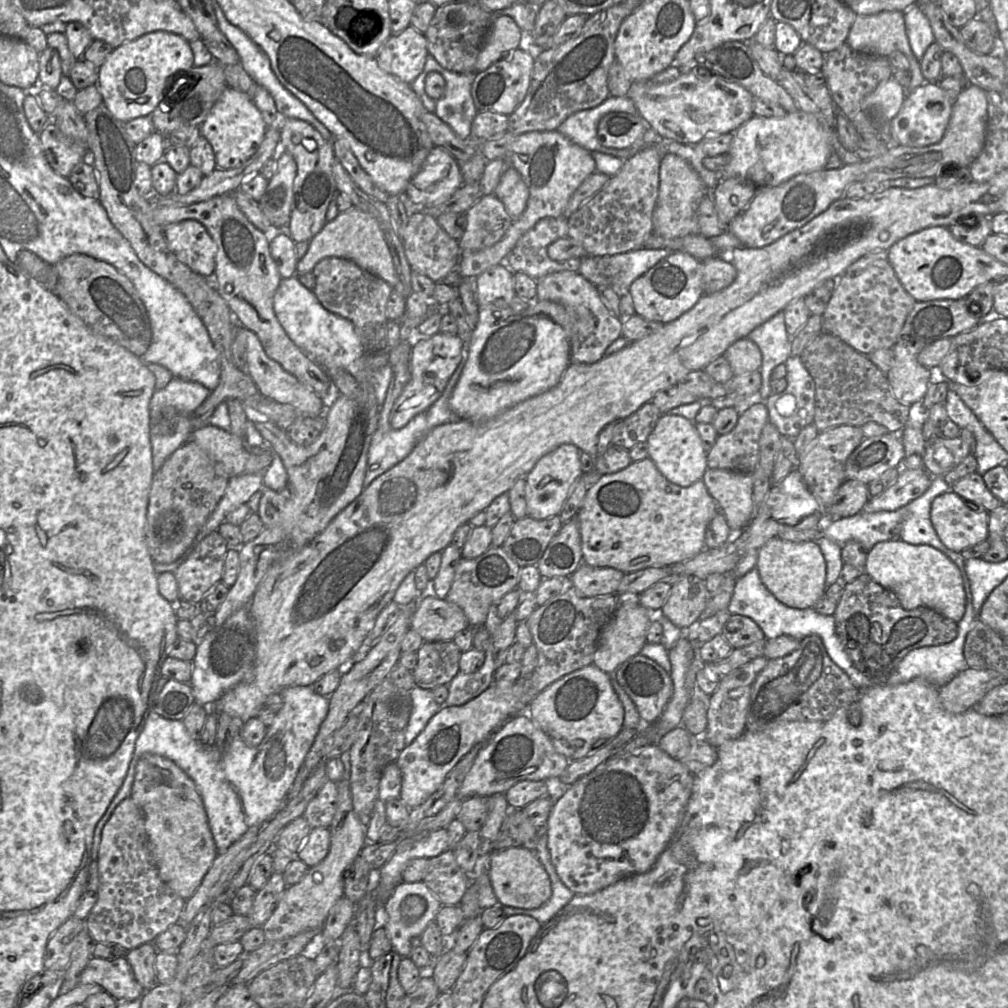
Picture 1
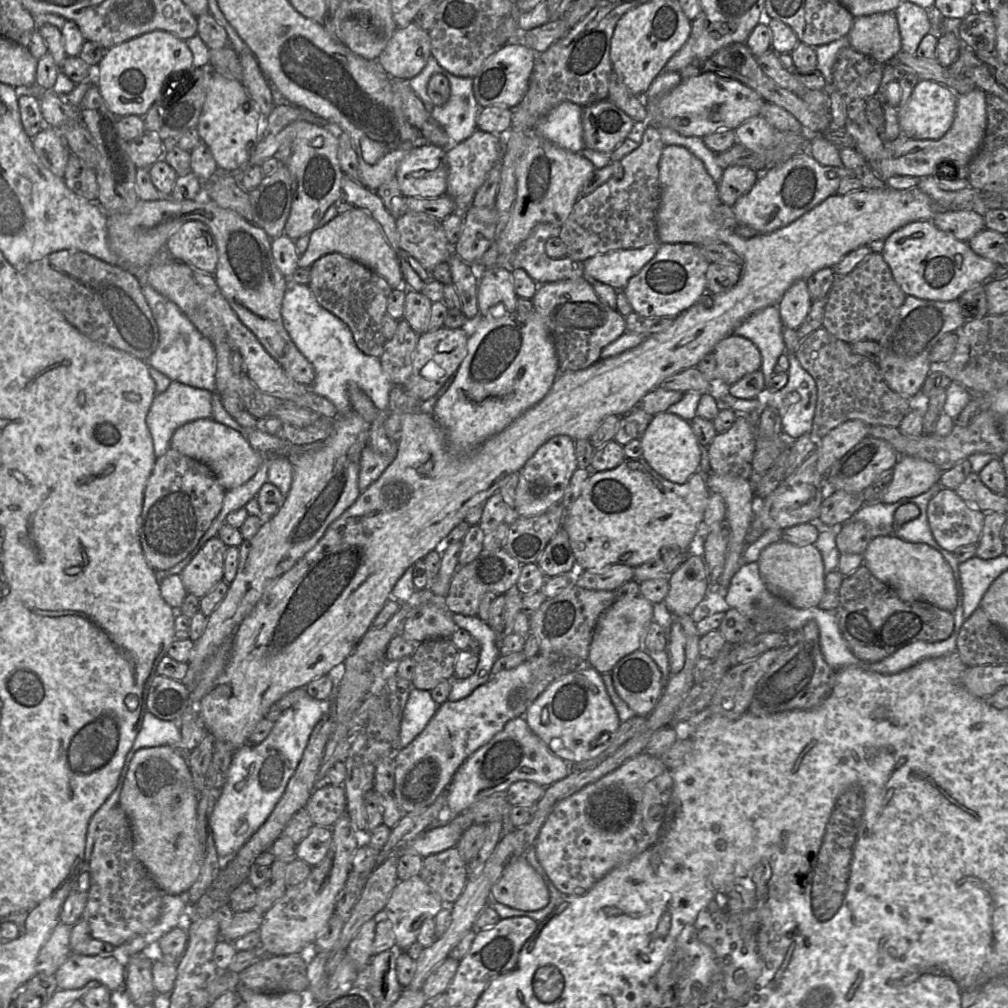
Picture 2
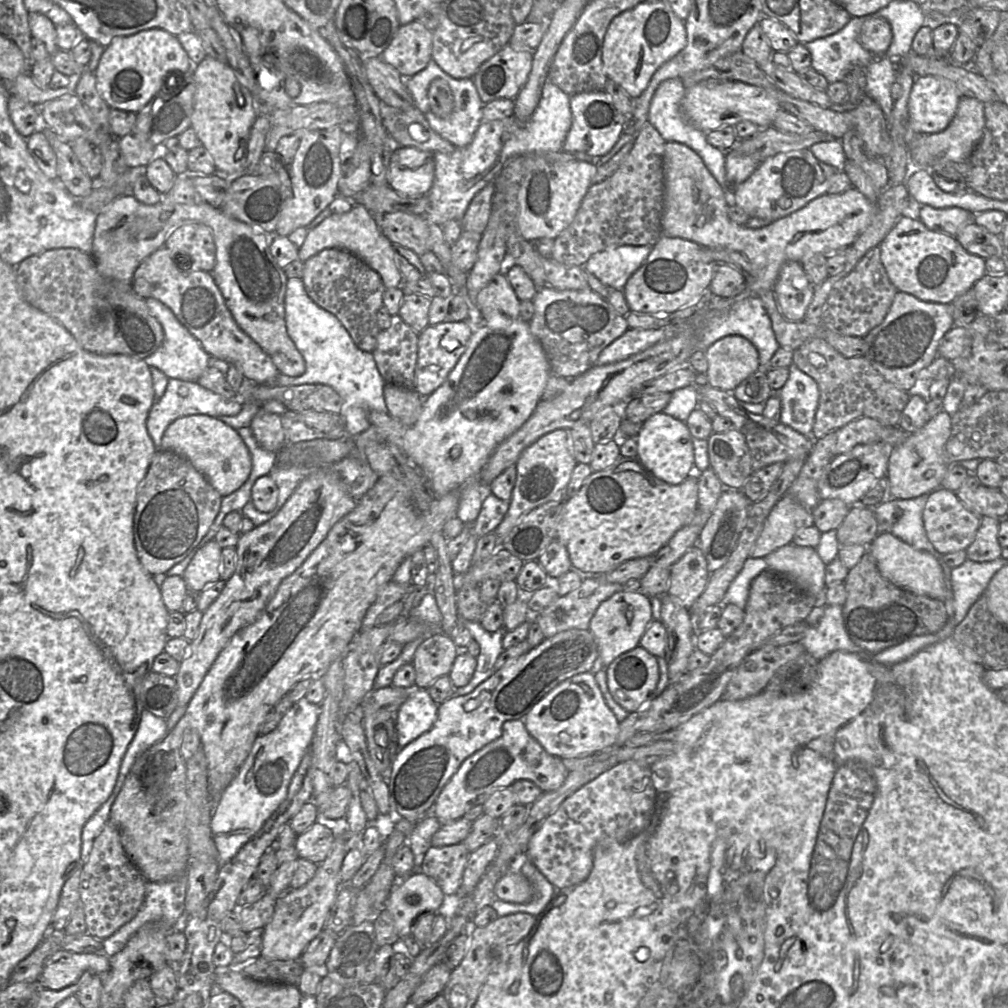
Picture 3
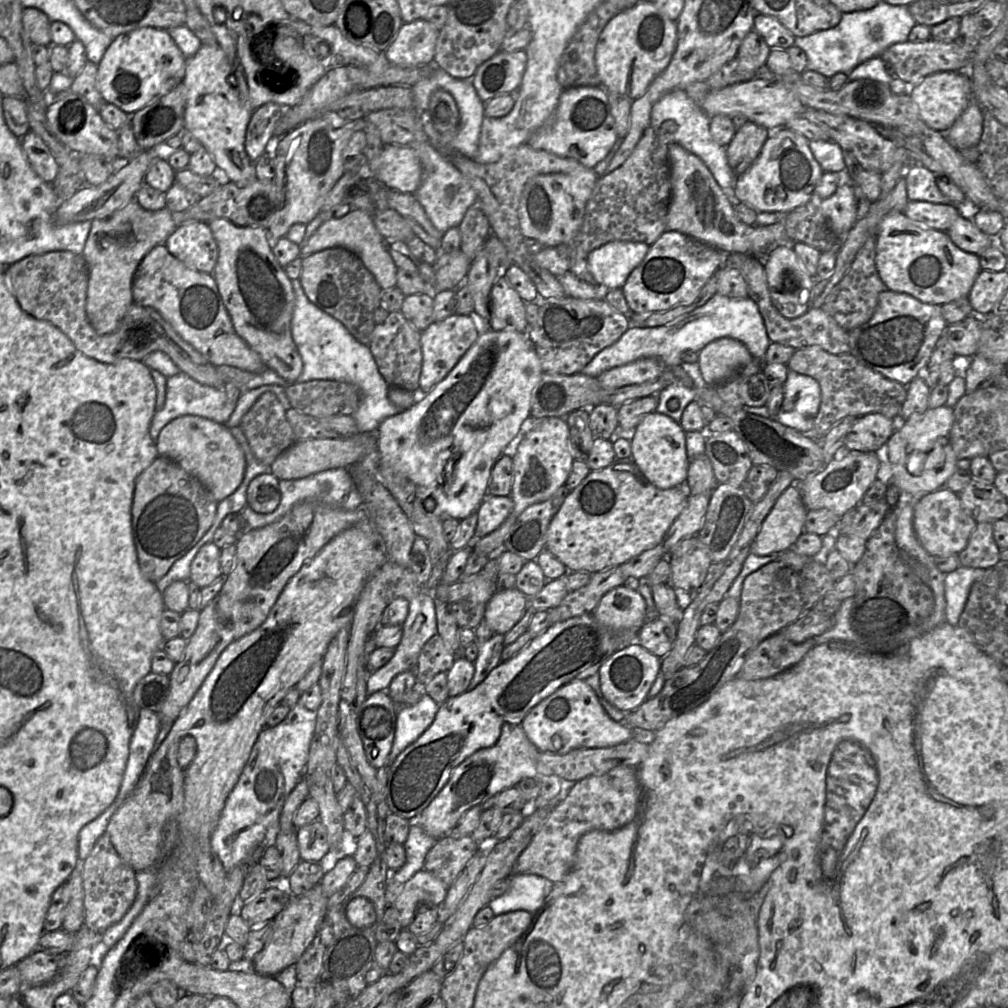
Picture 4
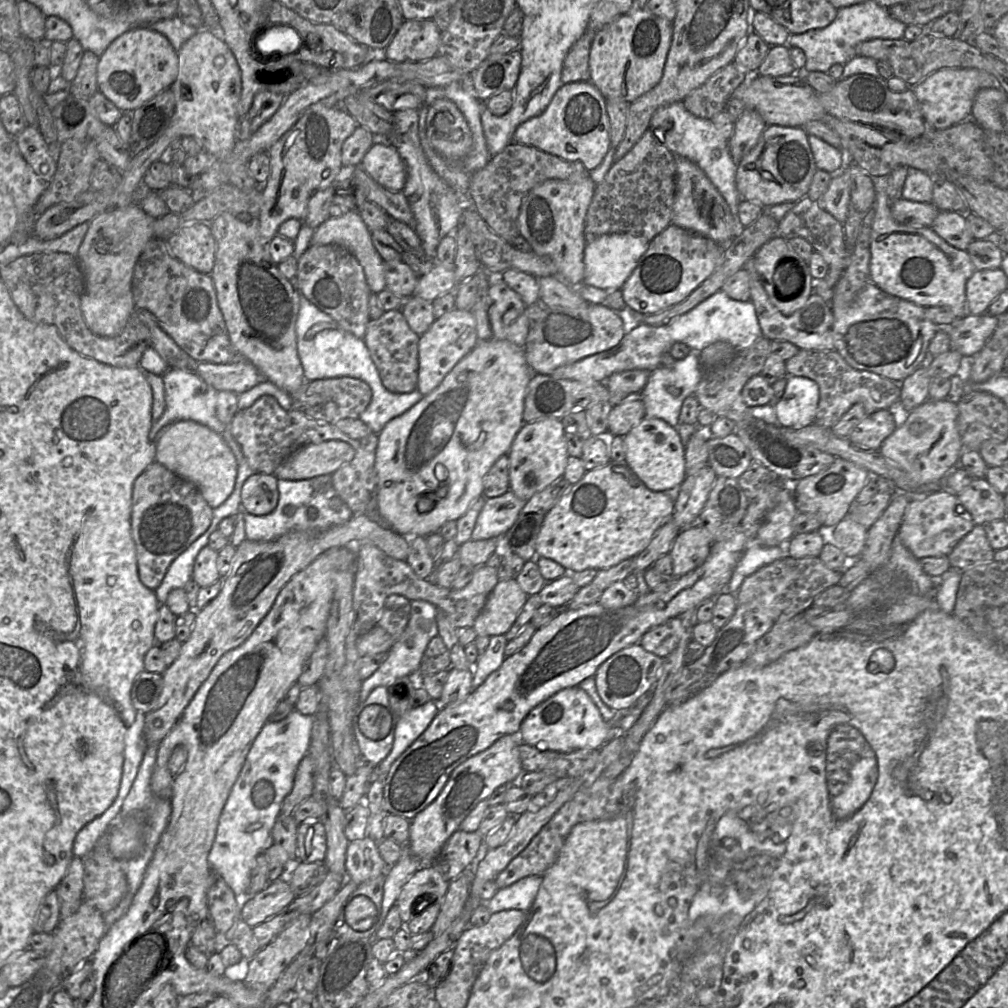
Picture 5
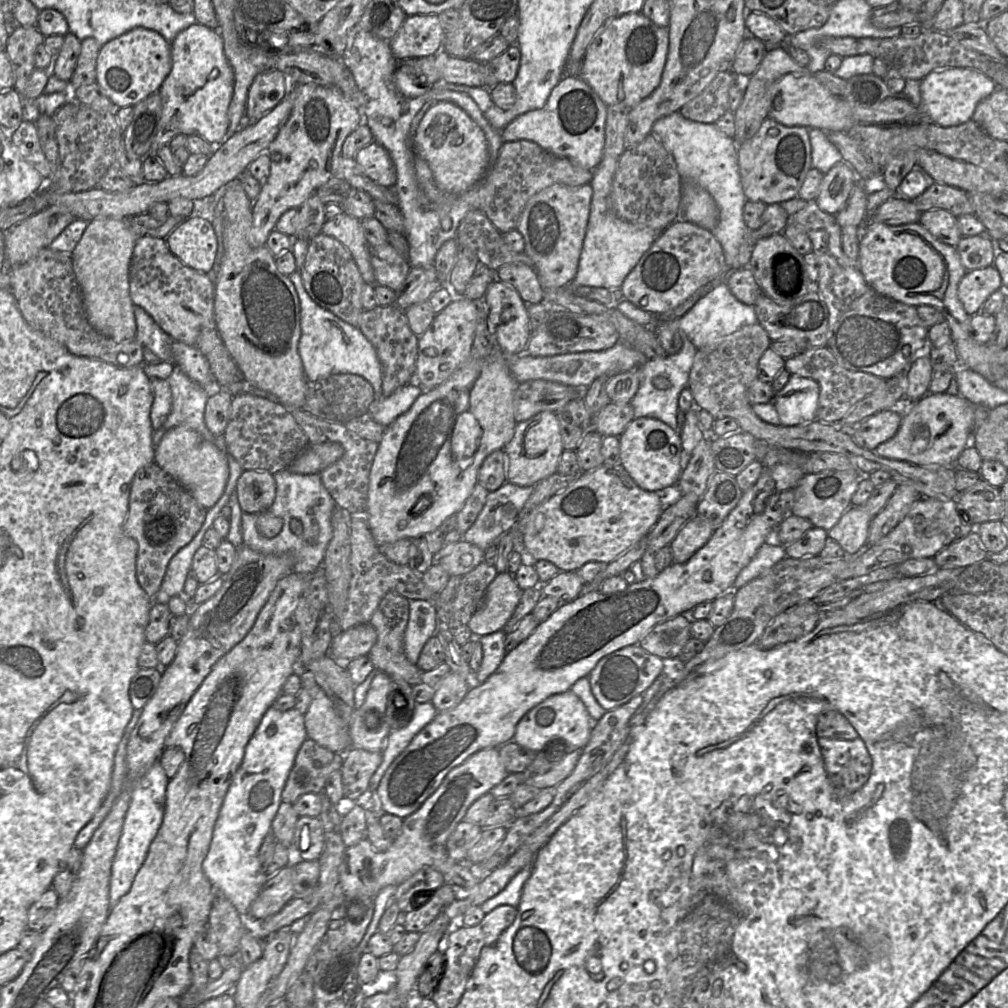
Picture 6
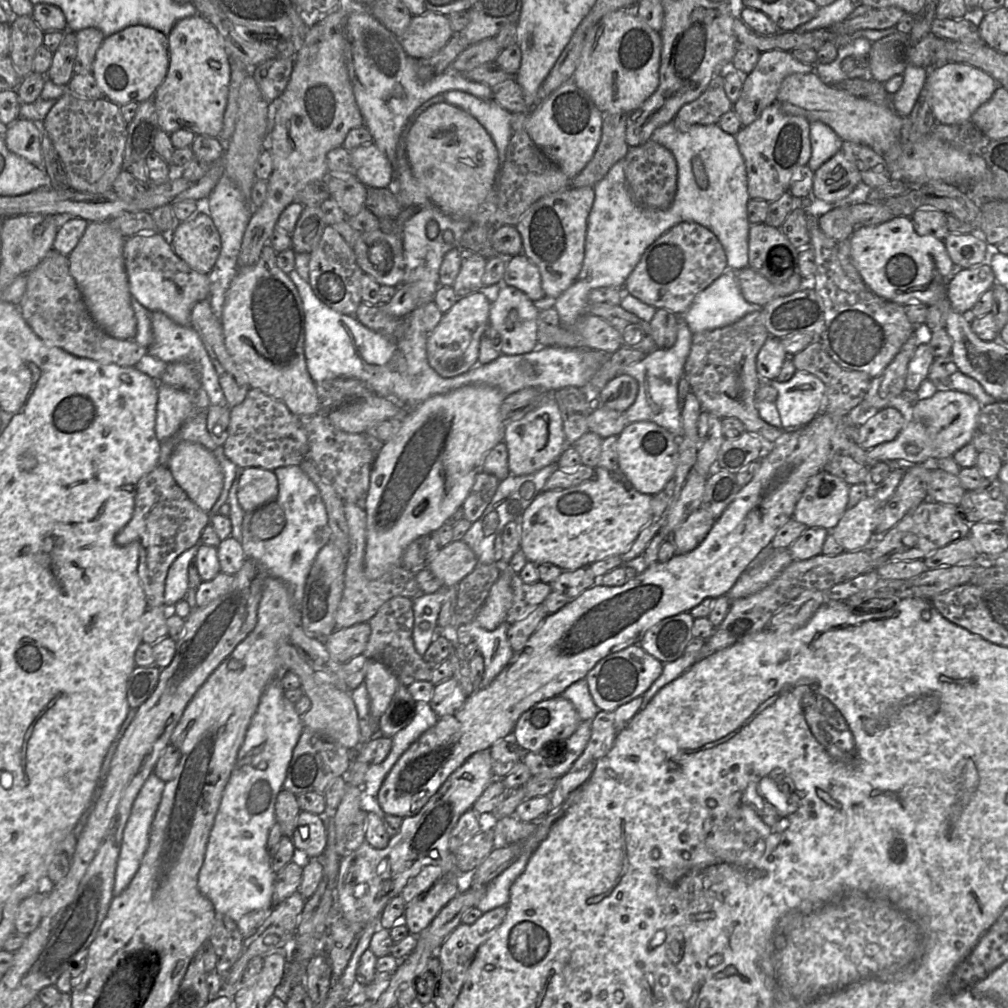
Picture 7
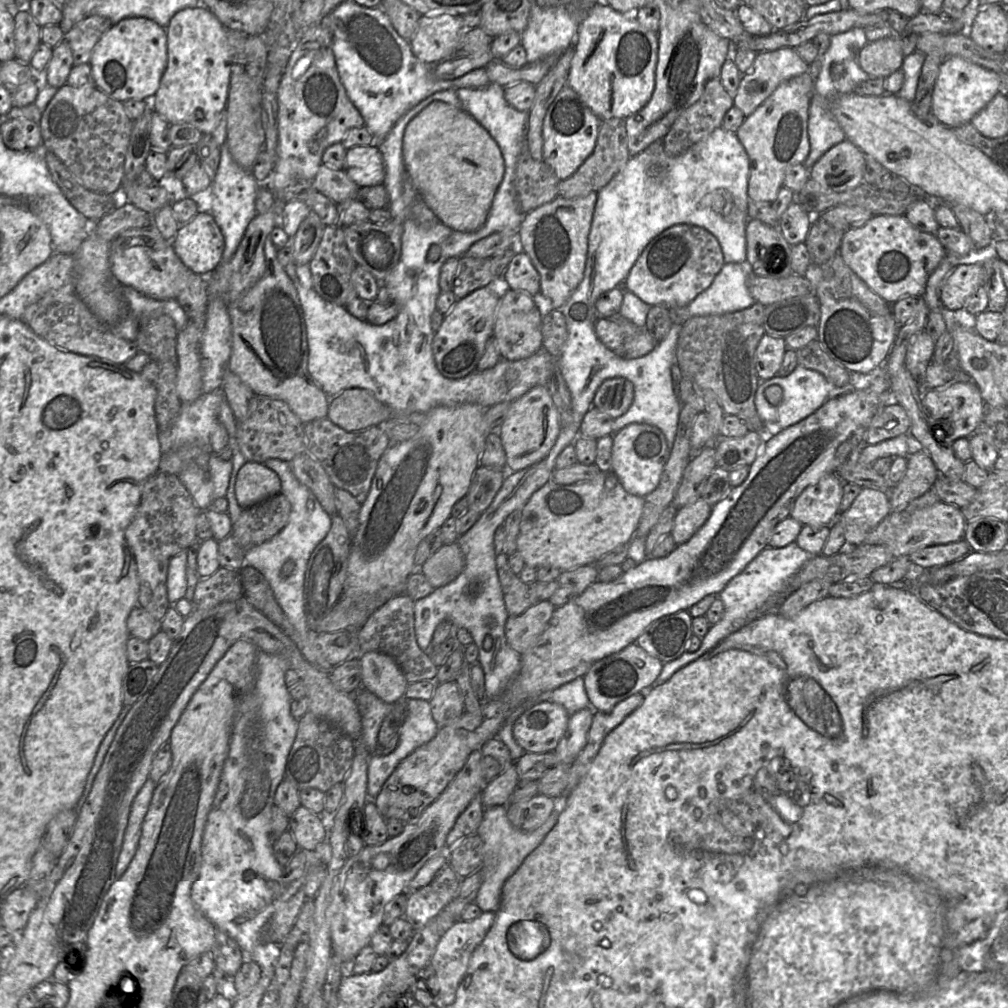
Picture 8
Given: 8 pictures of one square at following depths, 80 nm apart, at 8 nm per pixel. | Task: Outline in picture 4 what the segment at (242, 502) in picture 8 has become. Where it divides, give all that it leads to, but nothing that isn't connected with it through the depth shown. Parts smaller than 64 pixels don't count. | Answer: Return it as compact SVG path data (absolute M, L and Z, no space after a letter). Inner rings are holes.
M270 472L253 478L248 485L247 506L257 513L273 512L280 503L279 479Z

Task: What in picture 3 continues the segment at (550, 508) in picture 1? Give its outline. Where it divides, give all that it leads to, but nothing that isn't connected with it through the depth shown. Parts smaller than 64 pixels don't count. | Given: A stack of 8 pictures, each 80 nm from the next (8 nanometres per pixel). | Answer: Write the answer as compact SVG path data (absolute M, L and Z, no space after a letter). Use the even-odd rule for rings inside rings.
M557 429L527 447L516 462L516 483L509 509L494 533L504 539L523 516L533 509L562 496L577 465L571 448L571 430Z

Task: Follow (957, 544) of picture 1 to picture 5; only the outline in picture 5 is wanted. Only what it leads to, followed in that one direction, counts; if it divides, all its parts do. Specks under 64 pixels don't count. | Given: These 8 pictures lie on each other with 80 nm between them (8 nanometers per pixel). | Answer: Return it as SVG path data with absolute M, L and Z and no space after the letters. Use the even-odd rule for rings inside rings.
M938 489L925 496L911 499L897 533L899 539L918 559L949 555L975 526L969 513L959 504L957 494L947 489Z

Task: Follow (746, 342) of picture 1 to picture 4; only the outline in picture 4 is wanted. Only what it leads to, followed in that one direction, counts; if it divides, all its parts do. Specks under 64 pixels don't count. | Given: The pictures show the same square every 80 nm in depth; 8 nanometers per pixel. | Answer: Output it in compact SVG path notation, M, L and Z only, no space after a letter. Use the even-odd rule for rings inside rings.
M729 337L710 342L698 354L699 368L708 386L729 380L754 359L742 342Z

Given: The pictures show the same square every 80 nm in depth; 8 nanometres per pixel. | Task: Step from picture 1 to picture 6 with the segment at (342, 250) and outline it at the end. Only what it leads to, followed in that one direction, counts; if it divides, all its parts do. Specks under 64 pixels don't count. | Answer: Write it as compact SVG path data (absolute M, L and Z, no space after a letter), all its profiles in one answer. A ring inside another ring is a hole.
M343 213L333 219L328 219L321 233L341 242L350 251L364 282L377 285L371 265L371 246L364 236L359 219Z

